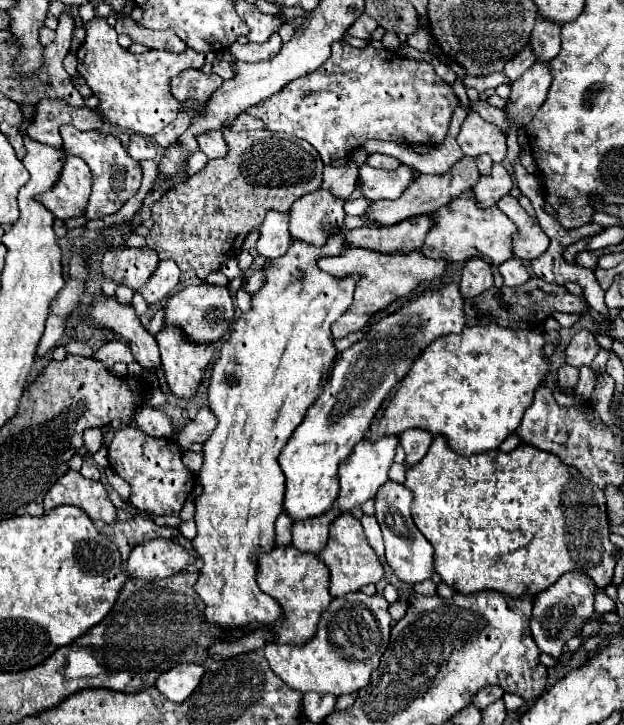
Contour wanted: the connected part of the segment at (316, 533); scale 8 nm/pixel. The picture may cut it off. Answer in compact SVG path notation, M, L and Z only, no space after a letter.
M336 504L324 512L318 518L308 520L296 520L292 528L292 544L302 552L318 554L324 548L324 542L328 540L328 526L334 518L338 518L344 510L340 510Z

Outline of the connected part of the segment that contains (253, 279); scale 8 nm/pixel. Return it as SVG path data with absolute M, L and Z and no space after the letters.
M260 268L260 270L256 270L256 272L248 278L246 290L248 290L248 292L258 292L258 290L264 286L264 282L266 282L266 272L264 272L264 268Z

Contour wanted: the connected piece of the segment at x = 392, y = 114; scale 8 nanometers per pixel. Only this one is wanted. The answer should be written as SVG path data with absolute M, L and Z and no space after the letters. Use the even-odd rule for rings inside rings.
M338 40L338 42L332 44L332 56L330 56L316 72L292 80L288 86L284 86L284 90L280 90L280 92L274 94L272 98L260 102L260 106L252 106L252 108L246 110L246 112L252 114L252 116L256 116L256 118L260 118L260 120L264 120L264 126L266 126L268 130L272 130L272 132L286 132L286 134L292 134L292 136L296 136L296 138L308 140L308 142L320 152L322 162L324 162L324 164L332 164L334 160L338 160L338 158L342 158L342 156L348 156L350 150L354 150L356 146L362 146L362 144L364 144L366 140L370 140L370 138L376 138L376 140L390 140L390 142L410 144L410 146L412 146L412 144L430 144L430 146L438 146L438 144L444 140L444 136L448 134L450 116L452 116L454 108L456 108L456 96L454 96L452 88L434 72L432 64L422 62L422 60L410 60L410 58L400 56L398 52L386 50L386 48L380 48L380 50L376 50L374 46L352 48L352 46L348 46L344 40Z

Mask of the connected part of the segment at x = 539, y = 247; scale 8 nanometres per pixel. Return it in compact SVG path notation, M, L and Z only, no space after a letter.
M504 196L496 206L518 226L518 234L514 238L514 254L518 258L530 262L546 252L548 236L542 232L538 222L526 214L518 200L514 200L512 196Z

